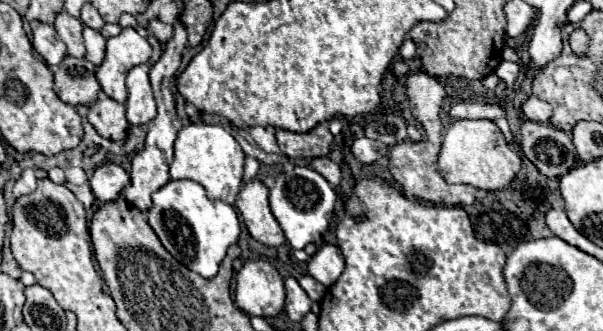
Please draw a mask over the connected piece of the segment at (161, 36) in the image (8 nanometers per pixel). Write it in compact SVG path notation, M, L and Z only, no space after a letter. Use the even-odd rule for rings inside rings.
M154 18L154 20L150 20L150 24L148 24L148 32L154 34L160 44L166 44L166 42L172 38L174 28L172 28L170 24L164 24L164 22L160 22L160 20Z

